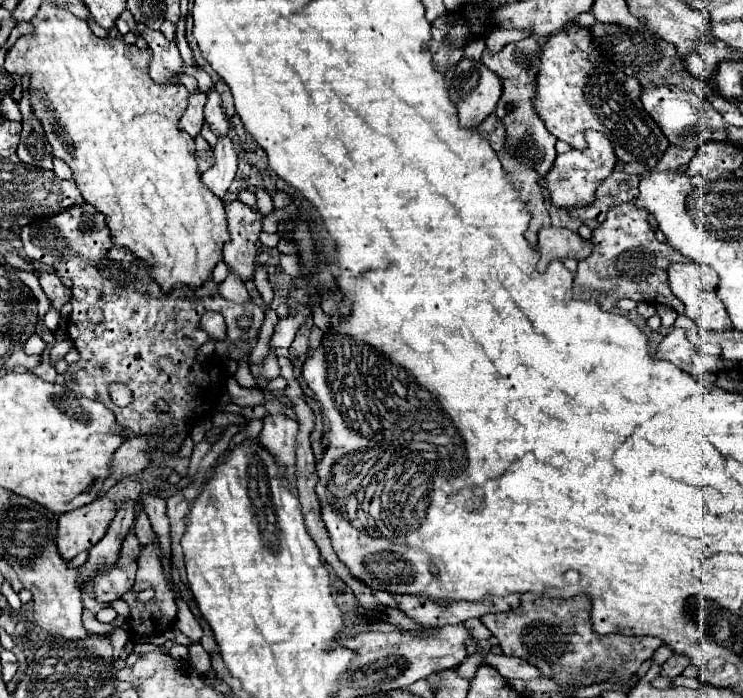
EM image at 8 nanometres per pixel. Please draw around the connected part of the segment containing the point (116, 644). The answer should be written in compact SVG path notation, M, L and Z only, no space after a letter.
M119 627L119 629L115 629L113 633L107 633L105 637L107 637L107 639L110 639L113 645L114 659L118 659L121 651L123 650L123 647L125 647L125 643L129 641L129 635L127 635L127 631Z

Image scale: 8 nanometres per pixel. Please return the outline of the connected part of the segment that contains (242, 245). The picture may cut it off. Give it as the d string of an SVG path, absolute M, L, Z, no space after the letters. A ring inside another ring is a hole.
M237 197L225 205L231 239L223 247L223 261L241 275L243 281L253 277L255 265L255 241L261 233L261 213L251 211Z

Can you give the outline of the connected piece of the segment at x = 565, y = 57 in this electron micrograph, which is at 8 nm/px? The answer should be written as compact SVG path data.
M569 23L561 31L547 35L539 49L533 105L547 131L573 149L583 149L583 131L595 129L615 145L619 161L637 161L655 167L667 151L669 141L643 109L639 99L643 87L639 81L627 77L613 61L605 61L607 57L601 53L587 27Z

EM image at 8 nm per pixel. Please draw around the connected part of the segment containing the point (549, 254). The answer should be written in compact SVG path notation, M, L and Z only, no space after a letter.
M543 227L539 231L539 263L537 271L545 271L551 259L565 259L565 257L575 257L575 259L585 259L593 245L585 239L579 237L579 233L573 233L567 227Z

